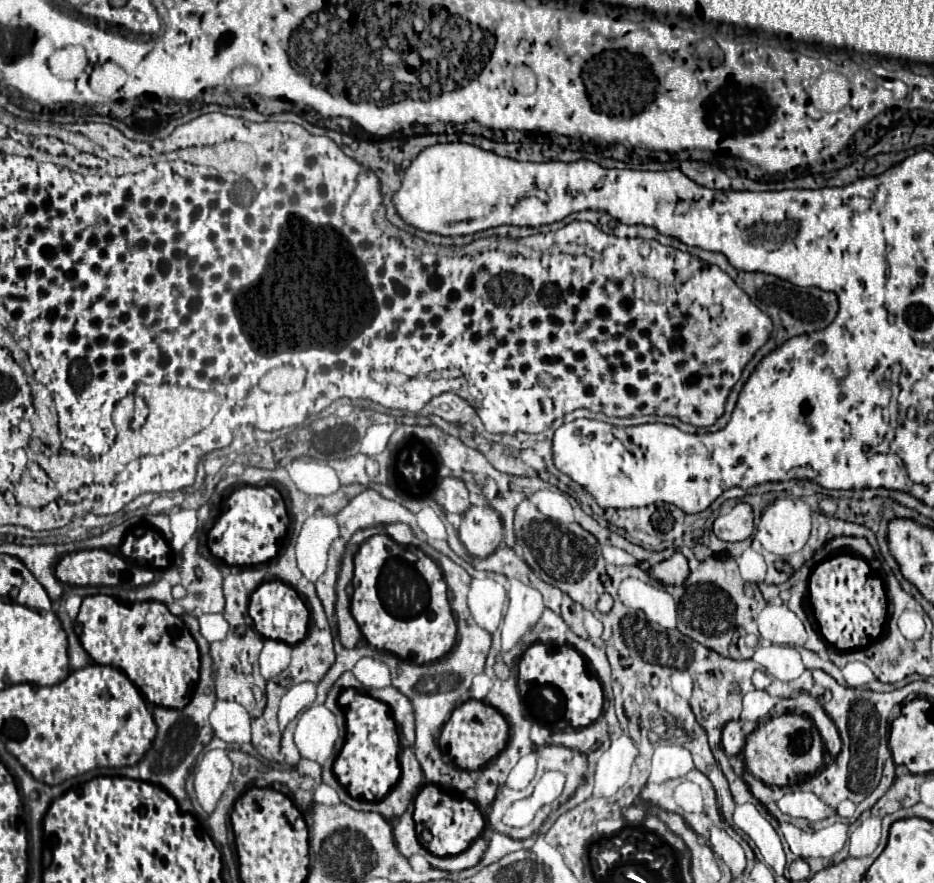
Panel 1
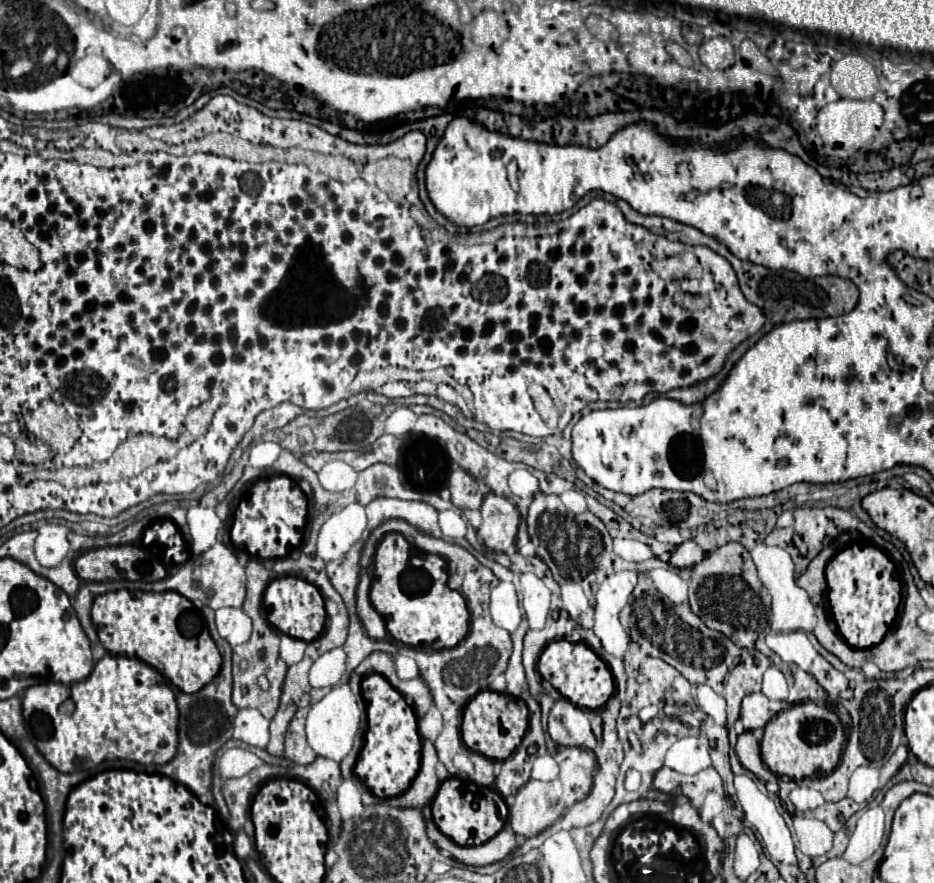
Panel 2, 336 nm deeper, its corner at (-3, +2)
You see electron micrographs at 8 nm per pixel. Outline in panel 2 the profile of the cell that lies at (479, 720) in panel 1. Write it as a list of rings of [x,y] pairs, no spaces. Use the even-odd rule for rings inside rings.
[[[481,691],[477,693],[463,713],[463,741],[469,747],[469,751],[481,753],[489,759],[503,761],[507,759],[517,745],[521,743],[525,731],[529,725],[529,709],[525,701],[509,695],[509,693],[497,693],[497,691]]]

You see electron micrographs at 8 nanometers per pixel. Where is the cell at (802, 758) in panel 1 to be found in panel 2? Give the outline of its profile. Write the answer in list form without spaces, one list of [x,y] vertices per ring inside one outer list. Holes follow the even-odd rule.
[[[803,701],[777,713],[777,717],[769,721],[761,741],[761,757],[775,775],[789,777],[793,781],[821,777],[829,775],[837,767],[845,741],[845,727],[835,711],[813,701]]]

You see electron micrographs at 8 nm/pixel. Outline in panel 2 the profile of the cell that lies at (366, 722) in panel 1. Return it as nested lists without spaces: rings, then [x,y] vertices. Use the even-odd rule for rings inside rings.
[[[379,673],[369,675],[361,683],[361,693],[367,705],[369,727],[365,745],[355,765],[355,773],[375,797],[389,799],[409,789],[421,765],[421,737],[417,733],[417,715],[413,713],[413,707],[405,703],[401,693],[397,693],[397,689],[393,689],[389,681],[385,681],[385,677]]]

